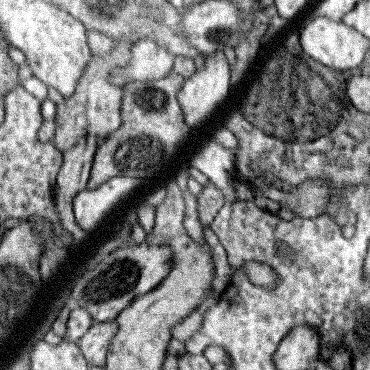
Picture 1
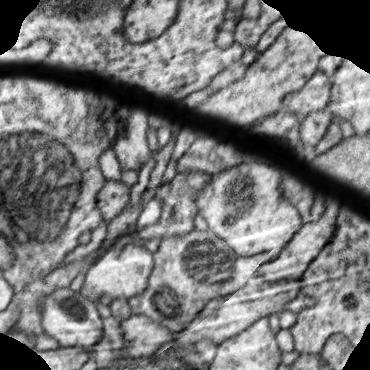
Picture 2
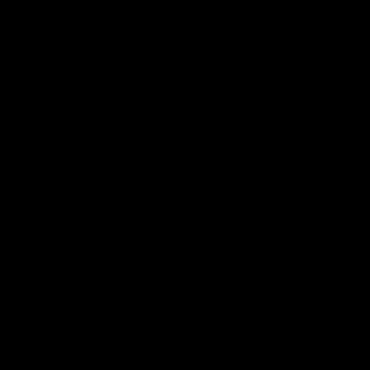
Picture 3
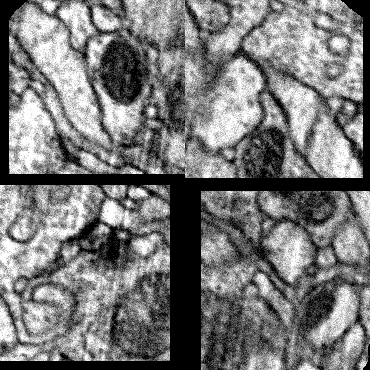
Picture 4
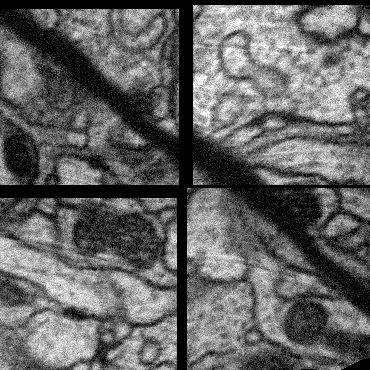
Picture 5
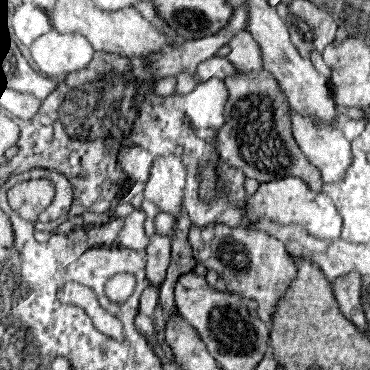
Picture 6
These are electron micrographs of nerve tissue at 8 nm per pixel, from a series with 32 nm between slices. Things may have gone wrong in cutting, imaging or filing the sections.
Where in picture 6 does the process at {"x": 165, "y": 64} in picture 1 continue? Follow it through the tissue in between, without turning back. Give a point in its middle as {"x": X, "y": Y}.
{"x": 243, "y": 54}

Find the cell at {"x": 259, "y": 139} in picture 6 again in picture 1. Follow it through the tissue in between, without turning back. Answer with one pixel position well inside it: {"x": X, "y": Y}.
{"x": 154, "y": 133}

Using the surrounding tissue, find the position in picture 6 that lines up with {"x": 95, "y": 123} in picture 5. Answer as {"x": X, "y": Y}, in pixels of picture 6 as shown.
{"x": 174, "y": 99}

